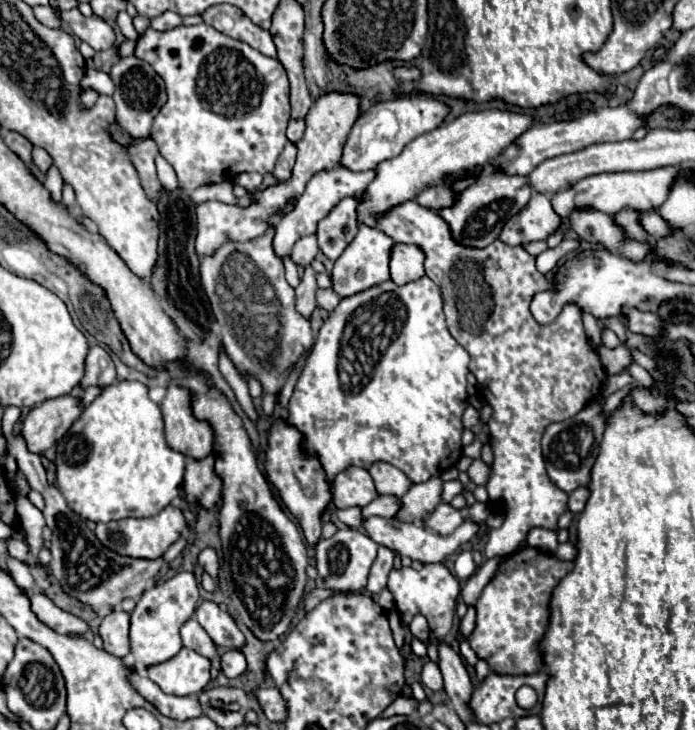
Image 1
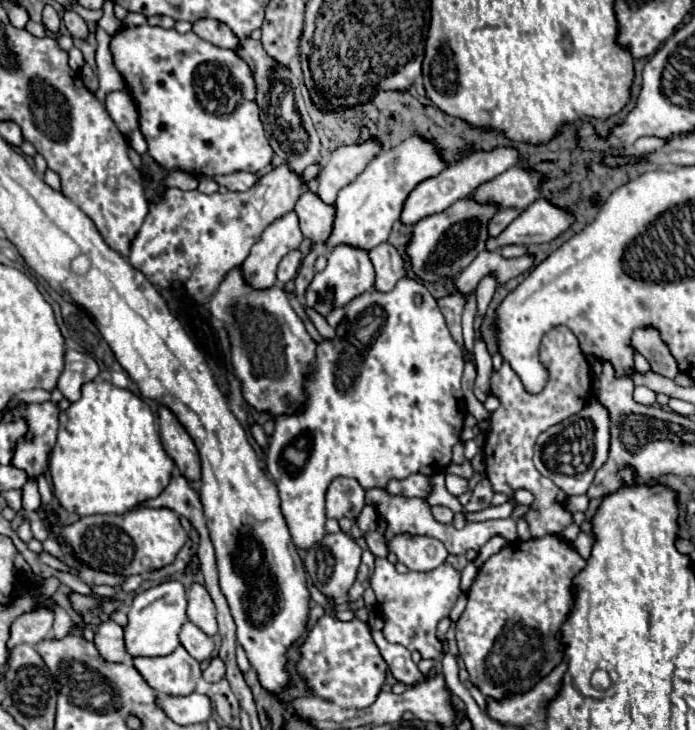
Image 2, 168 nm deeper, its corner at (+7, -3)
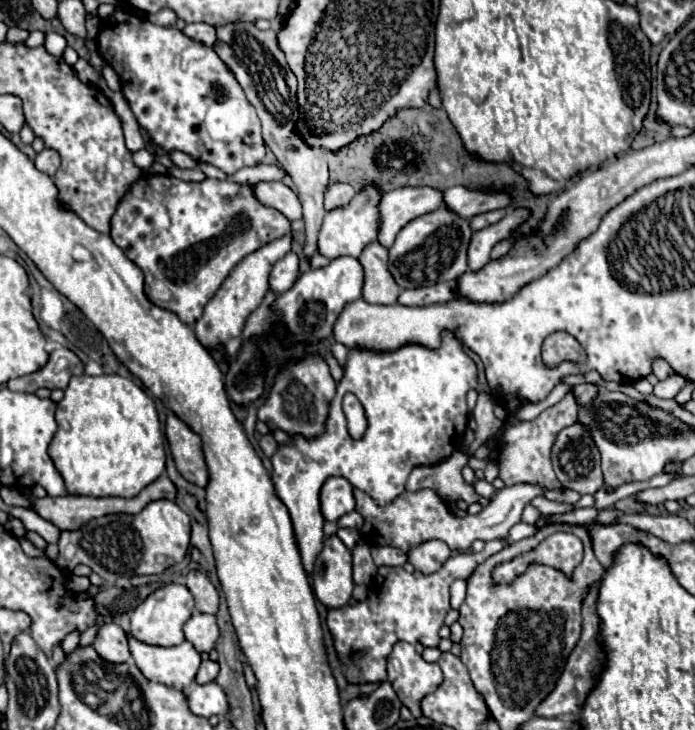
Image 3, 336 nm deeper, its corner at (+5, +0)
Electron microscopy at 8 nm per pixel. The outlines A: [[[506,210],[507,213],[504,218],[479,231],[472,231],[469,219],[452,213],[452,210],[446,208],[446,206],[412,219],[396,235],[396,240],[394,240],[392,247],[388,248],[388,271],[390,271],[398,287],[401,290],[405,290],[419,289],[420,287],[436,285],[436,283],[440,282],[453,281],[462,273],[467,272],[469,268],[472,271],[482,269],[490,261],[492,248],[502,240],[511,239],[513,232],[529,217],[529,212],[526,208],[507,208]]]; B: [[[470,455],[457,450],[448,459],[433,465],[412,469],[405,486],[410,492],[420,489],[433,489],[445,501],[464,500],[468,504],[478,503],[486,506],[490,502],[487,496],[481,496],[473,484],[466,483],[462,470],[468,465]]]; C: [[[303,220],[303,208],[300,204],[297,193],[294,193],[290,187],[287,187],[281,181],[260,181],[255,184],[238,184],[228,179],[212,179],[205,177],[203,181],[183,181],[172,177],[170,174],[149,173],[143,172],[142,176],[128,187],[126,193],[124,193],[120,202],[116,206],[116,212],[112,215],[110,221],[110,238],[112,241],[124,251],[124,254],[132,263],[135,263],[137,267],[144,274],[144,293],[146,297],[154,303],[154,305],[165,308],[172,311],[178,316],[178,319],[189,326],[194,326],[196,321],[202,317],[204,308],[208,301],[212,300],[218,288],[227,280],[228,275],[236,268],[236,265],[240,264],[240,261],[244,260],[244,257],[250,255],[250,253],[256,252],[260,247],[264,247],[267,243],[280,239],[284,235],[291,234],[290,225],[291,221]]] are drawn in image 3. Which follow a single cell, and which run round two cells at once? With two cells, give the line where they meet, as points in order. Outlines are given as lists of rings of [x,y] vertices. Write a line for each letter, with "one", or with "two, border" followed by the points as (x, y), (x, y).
A: two, border (473, 231), (466, 251), (468, 268)
B: one
C: two, border (250, 185), (251, 191), (257, 200), (264, 205), (276, 208), (290, 221)

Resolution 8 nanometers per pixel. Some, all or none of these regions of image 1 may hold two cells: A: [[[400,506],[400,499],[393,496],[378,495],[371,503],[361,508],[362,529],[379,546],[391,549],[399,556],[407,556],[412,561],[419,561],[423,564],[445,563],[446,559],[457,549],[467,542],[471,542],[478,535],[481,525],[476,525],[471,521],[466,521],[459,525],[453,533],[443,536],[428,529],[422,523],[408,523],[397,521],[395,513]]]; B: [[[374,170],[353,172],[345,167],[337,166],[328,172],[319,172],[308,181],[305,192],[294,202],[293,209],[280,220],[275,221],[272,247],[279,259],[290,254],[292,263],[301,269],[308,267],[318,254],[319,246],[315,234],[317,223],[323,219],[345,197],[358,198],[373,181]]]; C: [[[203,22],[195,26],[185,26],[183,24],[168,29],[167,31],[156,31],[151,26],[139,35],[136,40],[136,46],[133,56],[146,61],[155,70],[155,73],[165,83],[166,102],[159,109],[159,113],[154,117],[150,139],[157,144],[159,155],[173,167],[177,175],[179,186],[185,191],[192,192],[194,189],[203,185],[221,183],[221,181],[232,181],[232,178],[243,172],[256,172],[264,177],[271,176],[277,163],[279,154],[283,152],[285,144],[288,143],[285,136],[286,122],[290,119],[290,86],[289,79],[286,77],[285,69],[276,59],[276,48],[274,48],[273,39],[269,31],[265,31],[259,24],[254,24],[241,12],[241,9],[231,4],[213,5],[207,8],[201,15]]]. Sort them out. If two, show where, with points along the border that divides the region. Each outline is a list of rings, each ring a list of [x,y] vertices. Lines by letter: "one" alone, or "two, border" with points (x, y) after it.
A: two, border (393, 518), (374, 515), (362, 522)
B: two, border (313, 235), (301, 236), (294, 243), (290, 253)
C: two, border (203, 22), (210, 24), (227, 36), (242, 40), (264, 54), (275, 57)

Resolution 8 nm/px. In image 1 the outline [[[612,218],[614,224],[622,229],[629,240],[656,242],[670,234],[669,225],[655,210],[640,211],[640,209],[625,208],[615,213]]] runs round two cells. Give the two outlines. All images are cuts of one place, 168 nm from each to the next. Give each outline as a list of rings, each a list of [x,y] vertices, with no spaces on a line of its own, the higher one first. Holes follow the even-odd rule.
[[[625,208],[619,213],[615,213],[615,216],[612,216],[612,218],[614,224],[622,229],[622,232],[625,233],[629,240],[647,242],[651,240],[640,222],[643,214],[644,211],[640,211],[640,209]]]
[[[655,210],[644,211],[640,222],[652,242],[656,242],[670,234],[669,225],[666,224],[665,220],[662,220],[662,217],[658,216]]]

